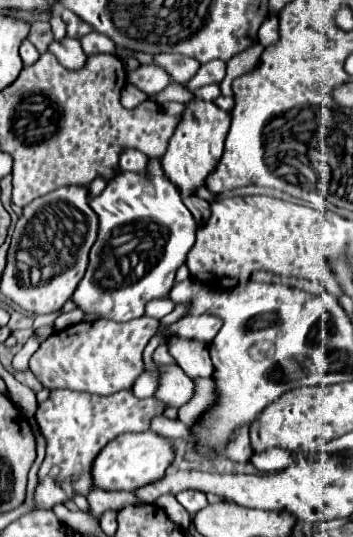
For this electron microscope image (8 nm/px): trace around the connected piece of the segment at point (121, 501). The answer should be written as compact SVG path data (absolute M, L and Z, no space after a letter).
M97 488L87 496L87 500L95 518L99 518L105 510L121 510L129 504L141 504L141 500L137 500L131 492L103 492Z

